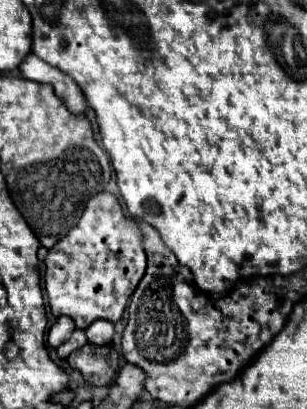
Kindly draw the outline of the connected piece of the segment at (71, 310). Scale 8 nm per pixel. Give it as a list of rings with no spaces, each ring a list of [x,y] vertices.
[[[103,191],[87,201],[87,207],[67,237],[63,237],[55,247],[49,249],[45,259],[45,291],[51,305],[51,313],[55,317],[71,317],[77,329],[87,329],[95,319],[107,319],[117,323],[123,317],[127,299],[135,291],[137,283],[145,275],[147,255],[143,251],[143,233],[139,225],[123,213],[121,203],[115,195]]]

